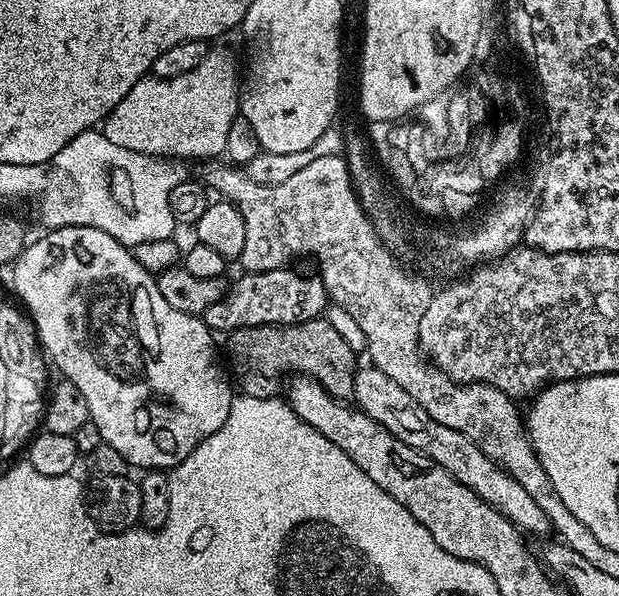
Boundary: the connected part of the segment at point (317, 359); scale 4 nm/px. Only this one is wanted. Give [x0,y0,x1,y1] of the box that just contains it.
[225,317,357,401]

